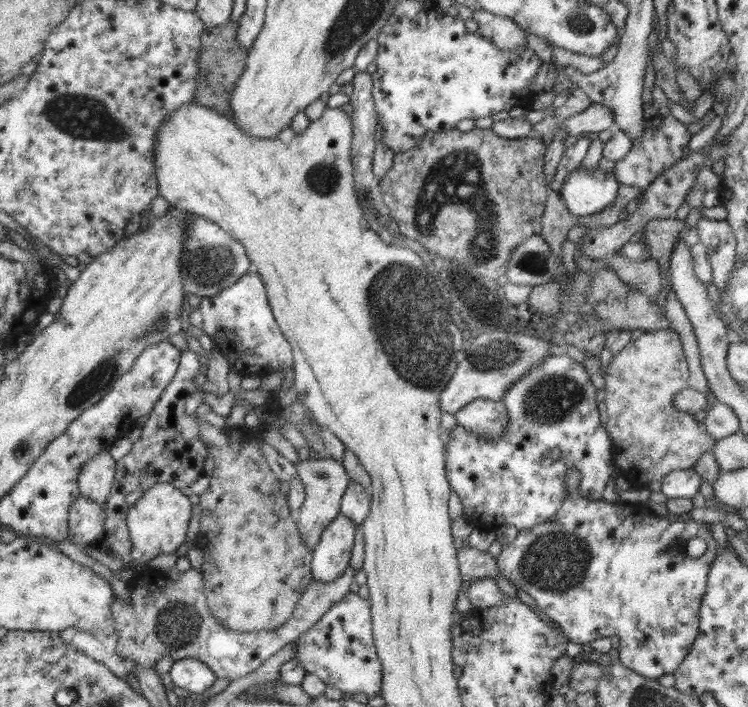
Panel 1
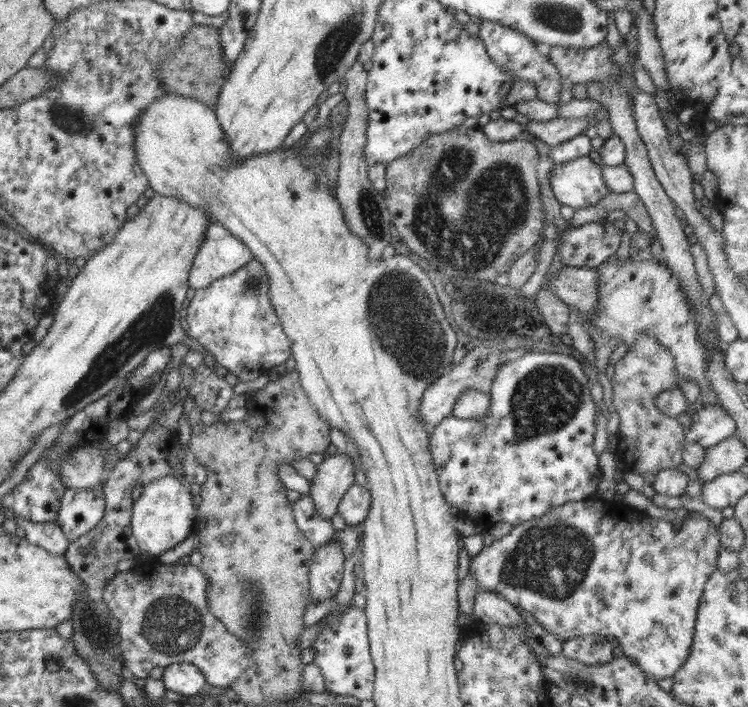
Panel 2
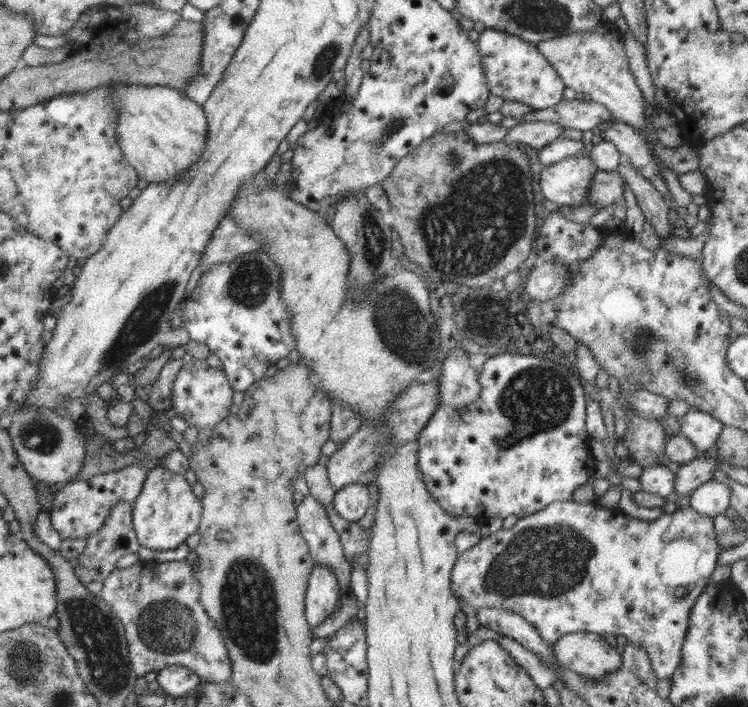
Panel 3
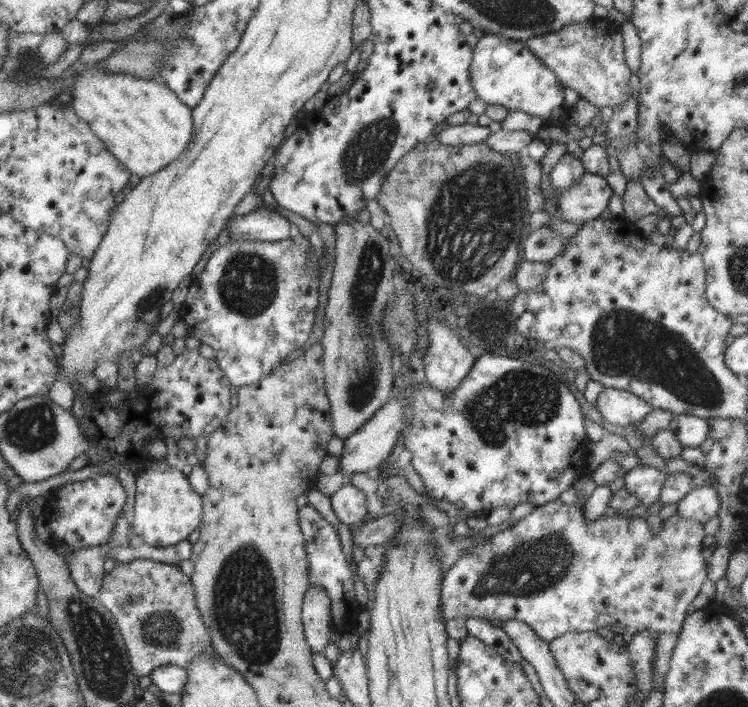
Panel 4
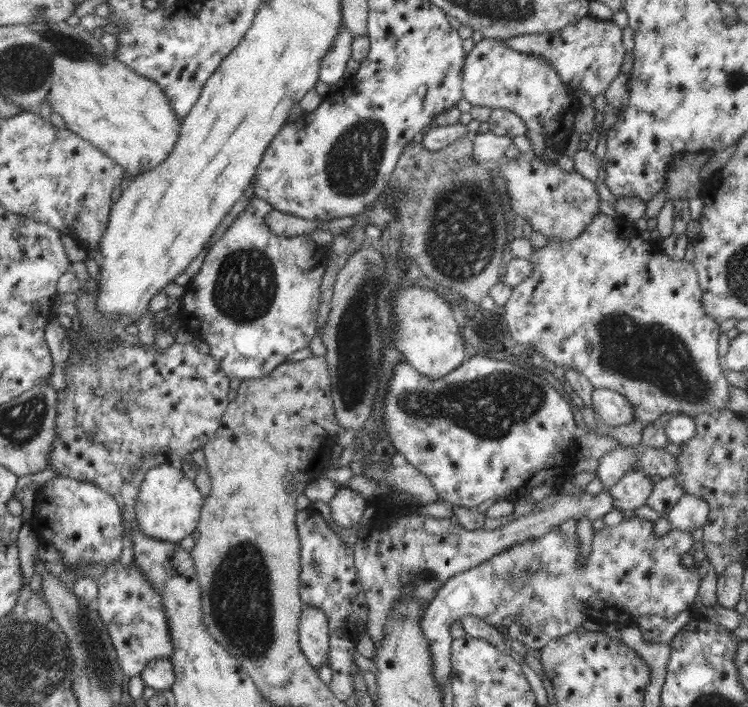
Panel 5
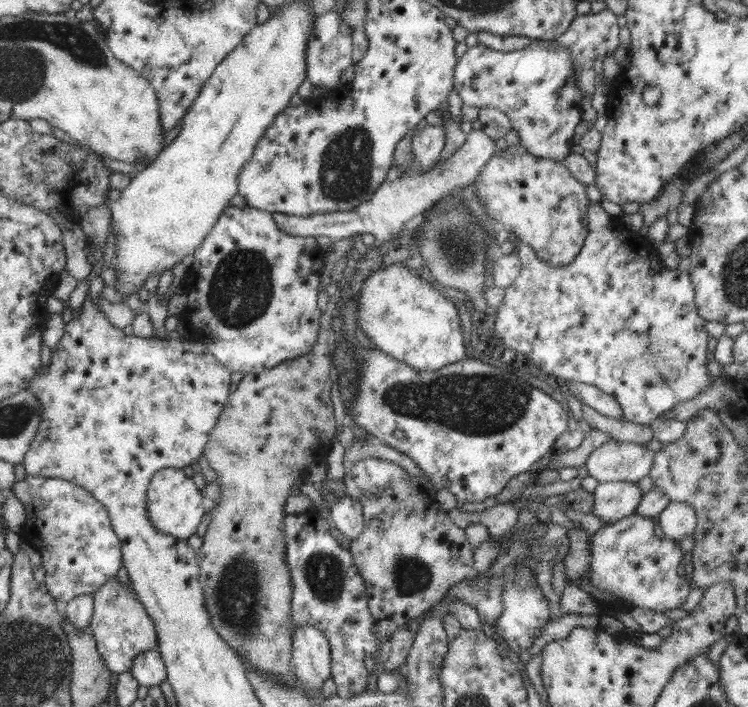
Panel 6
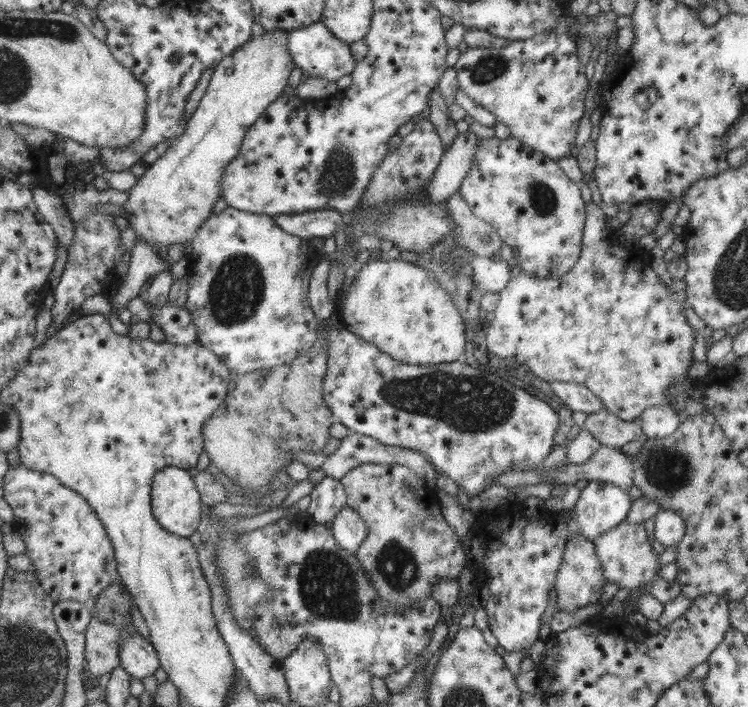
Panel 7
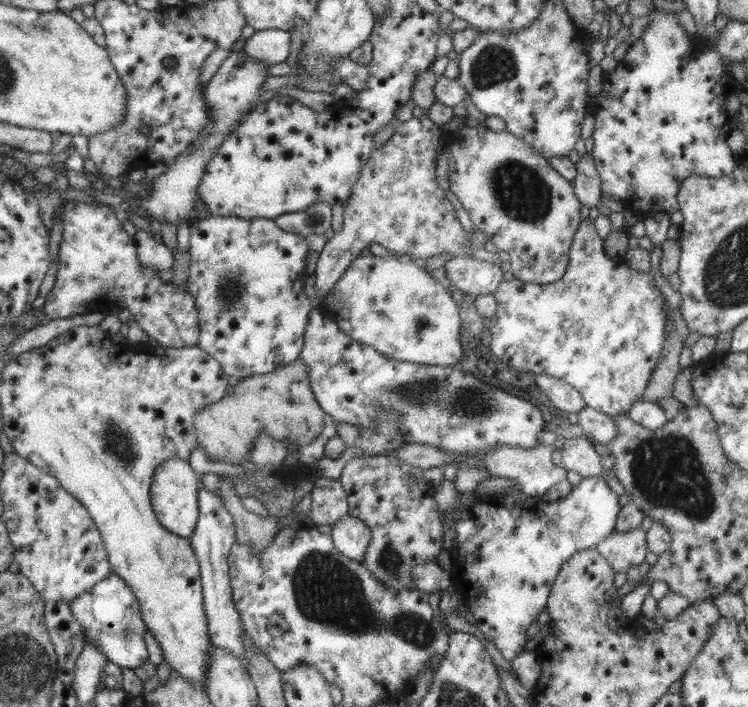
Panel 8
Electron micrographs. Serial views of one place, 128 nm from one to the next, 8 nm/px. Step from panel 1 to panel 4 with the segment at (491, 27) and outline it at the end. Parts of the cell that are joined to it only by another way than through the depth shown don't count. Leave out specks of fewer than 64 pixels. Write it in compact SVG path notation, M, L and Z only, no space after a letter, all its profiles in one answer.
M485 34L472 50L470 79L476 98L482 98L488 105L499 104L538 116L543 120L543 126L569 123L570 110L564 104L565 86L558 80L556 73L528 49L524 41Z

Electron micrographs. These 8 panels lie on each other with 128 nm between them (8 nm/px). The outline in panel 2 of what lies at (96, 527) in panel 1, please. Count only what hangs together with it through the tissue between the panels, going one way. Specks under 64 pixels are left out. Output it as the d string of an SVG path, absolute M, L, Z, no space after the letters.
M66 488L60 500L57 526L69 541L92 531L105 516L107 502L100 488Z

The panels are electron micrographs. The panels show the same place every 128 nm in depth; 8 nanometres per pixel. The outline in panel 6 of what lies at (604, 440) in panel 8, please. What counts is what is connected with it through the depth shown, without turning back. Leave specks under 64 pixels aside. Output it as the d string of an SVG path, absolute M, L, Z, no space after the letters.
M582 403L583 426L585 429L596 428L611 436L612 441L632 442L646 445L654 438L650 425L635 424L624 419L614 419L594 411Z

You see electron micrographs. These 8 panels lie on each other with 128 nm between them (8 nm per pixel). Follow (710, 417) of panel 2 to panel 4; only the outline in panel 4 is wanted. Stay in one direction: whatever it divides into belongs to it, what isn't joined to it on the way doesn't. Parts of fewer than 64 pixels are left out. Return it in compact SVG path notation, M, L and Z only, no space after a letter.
M676 415L667 427L684 447L699 448L708 439L710 426L704 418Z

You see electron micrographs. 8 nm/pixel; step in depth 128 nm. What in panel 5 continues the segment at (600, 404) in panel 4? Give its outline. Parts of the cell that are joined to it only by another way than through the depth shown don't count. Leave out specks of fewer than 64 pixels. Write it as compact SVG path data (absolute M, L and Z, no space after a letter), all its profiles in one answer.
M595 388L591 406L597 418L607 426L621 426L637 420L634 408L629 404L629 401L612 390Z

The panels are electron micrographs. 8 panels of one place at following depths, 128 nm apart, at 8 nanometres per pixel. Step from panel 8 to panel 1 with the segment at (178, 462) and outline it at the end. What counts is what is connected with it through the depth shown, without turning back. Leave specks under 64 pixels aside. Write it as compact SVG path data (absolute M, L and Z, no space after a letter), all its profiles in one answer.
M162 482L154 484L152 488L143 491L142 497L138 498L133 505L130 505L127 513L127 528L129 538L132 542L132 552L129 558L132 559L133 569L142 572L144 568L149 567L149 562L160 556L160 554L172 554L178 550L179 546L186 540L186 531L188 530L190 519L192 518L192 503L181 490L178 490L173 484Z

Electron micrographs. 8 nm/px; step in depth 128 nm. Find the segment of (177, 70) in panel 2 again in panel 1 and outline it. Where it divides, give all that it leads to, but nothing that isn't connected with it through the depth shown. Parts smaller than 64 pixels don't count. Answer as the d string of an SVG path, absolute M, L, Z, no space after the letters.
M228 21L225 25L208 26L202 36L202 48L200 48L200 84L196 86L194 101L204 108L210 108L222 116L234 121L232 109L228 100L232 98L232 90L236 88L236 80L245 68L248 49L237 42L239 21Z

